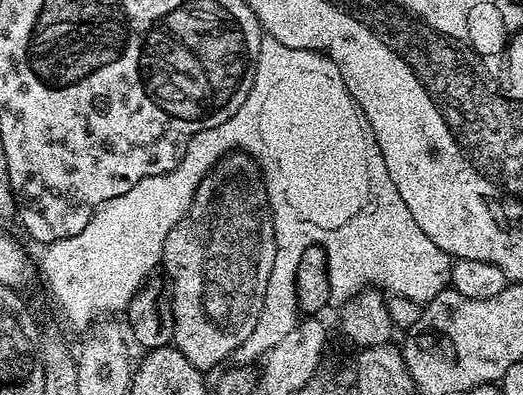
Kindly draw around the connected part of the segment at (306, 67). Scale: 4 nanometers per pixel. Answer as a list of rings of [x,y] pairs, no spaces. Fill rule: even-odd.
[[[264,37],[260,41],[260,57],[256,61],[256,73],[252,81],[252,89],[248,93],[248,97],[244,97],[244,105],[240,105],[240,109],[236,109],[234,116],[228,121],[224,121],[224,125],[216,125],[212,129],[204,129],[200,133],[196,133],[196,137],[192,137],[192,141],[188,141],[188,149],[180,161],[180,165],[176,165],[176,169],[172,169],[163,175],[148,177],[144,181],[140,181],[140,185],[132,185],[132,189],[128,189],[128,193],[120,193],[120,197],[112,197],[112,201],[104,204],[92,217],[92,221],[88,221],[88,225],[84,225],[84,229],[80,229],[80,233],[56,241],[45,248],[46,256],[42,259],[42,271],[46,274],[46,283],[50,286],[50,291],[54,294],[59,309],[66,314],[66,319],[72,326],[86,327],[97,315],[106,315],[109,311],[125,312],[134,296],[142,290],[142,284],[153,276],[150,274],[153,273],[154,266],[157,268],[161,264],[164,241],[170,230],[186,216],[186,210],[194,201],[194,194],[200,185],[200,181],[213,167],[217,167],[218,162],[223,157],[236,150],[251,155],[261,170],[262,181],[266,184],[268,202],[270,203],[270,216],[274,222],[274,232],[276,233],[276,261],[272,261],[272,273],[268,277],[268,293],[264,293],[264,309],[260,313],[260,321],[256,321],[256,329],[252,329],[250,339],[244,341],[244,345],[240,345],[240,349],[234,351],[232,359],[235,364],[255,364],[256,359],[261,360],[276,345],[280,345],[280,340],[283,337],[288,337],[288,333],[292,333],[292,329],[300,321],[297,289],[294,285],[297,265],[300,263],[299,256],[302,256],[302,247],[306,247],[308,243],[312,243],[314,239],[321,236],[330,250],[330,263],[334,265],[334,273],[346,273],[346,267],[352,267],[352,259],[356,259],[360,263],[365,263],[367,259],[384,259],[386,265],[380,265],[380,267],[394,267],[396,275],[400,275],[404,287],[410,287],[410,299],[417,303],[425,305],[431,299],[435,299],[440,292],[447,290],[450,282],[451,256],[445,255],[436,245],[436,241],[432,241],[432,237],[428,237],[428,233],[424,233],[424,229],[420,229],[420,225],[416,225],[416,217],[412,217],[412,213],[408,213],[408,205],[404,205],[404,197],[400,197],[400,193],[396,193],[396,185],[392,185],[392,177],[388,177],[388,165],[384,165],[384,157],[380,153],[380,145],[372,133],[372,127],[368,125],[365,115],[359,110],[356,101],[348,93],[348,85],[344,85],[344,77],[340,77],[340,69],[336,69],[336,65],[332,62],[330,56],[325,53],[292,49],[288,45],[280,45],[280,41]]]

